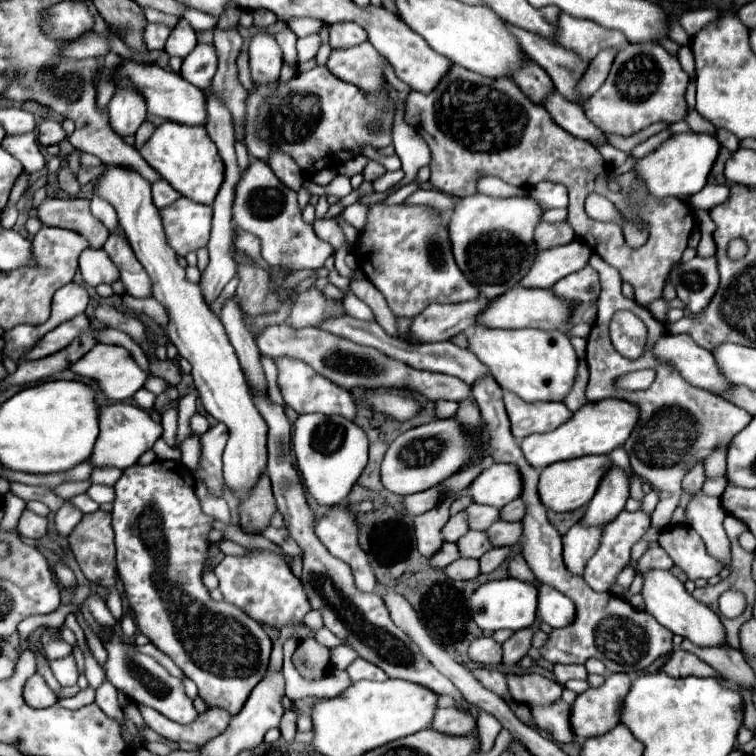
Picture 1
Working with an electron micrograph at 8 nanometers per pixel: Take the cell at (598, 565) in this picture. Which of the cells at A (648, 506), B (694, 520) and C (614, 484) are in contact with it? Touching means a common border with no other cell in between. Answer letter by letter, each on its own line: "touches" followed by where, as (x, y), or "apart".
A: touches (646, 513)
B: apart
C: touches (614, 518)

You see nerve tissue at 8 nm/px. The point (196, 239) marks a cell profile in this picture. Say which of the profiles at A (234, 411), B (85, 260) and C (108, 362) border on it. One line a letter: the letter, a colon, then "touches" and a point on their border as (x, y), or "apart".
A: touches (165, 234)
B: apart
C: apart

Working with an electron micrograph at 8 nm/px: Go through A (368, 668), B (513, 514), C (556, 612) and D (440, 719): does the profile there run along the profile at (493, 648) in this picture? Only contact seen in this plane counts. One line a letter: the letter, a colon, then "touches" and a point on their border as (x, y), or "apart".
A: apart
B: apart
C: apart
D: apart

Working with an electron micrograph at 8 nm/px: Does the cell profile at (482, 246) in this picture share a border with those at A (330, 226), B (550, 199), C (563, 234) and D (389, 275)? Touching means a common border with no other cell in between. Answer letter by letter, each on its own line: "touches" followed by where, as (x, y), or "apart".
A: apart
B: touches (537, 200)
C: touches (534, 235)
D: touches (457, 263)

